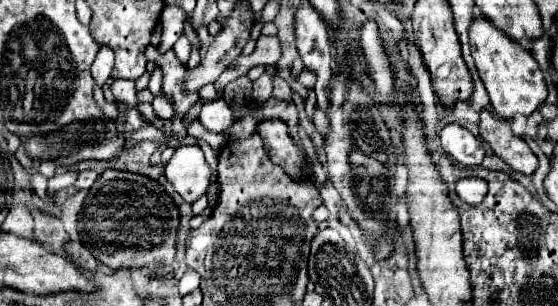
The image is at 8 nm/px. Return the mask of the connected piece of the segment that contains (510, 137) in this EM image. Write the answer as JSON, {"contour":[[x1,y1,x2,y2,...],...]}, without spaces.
{"contour":[[487,109,481,111,481,123,479,123,479,133,483,141,487,141,493,149,493,153,505,161,511,169,523,173,523,175,533,175,535,169,539,167,539,161,535,153,529,149,529,145,513,135,511,127,507,121,499,119,495,113,489,113]]}

